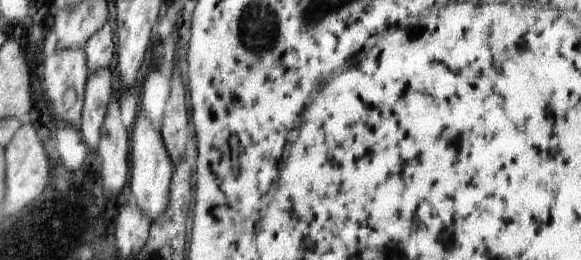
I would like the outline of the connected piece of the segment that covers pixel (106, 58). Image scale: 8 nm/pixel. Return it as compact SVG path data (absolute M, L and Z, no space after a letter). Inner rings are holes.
M109 22L98 28L98 31L87 39L83 50L86 54L87 69L90 74L97 72L97 69L109 67L110 61L114 57L114 41Z

